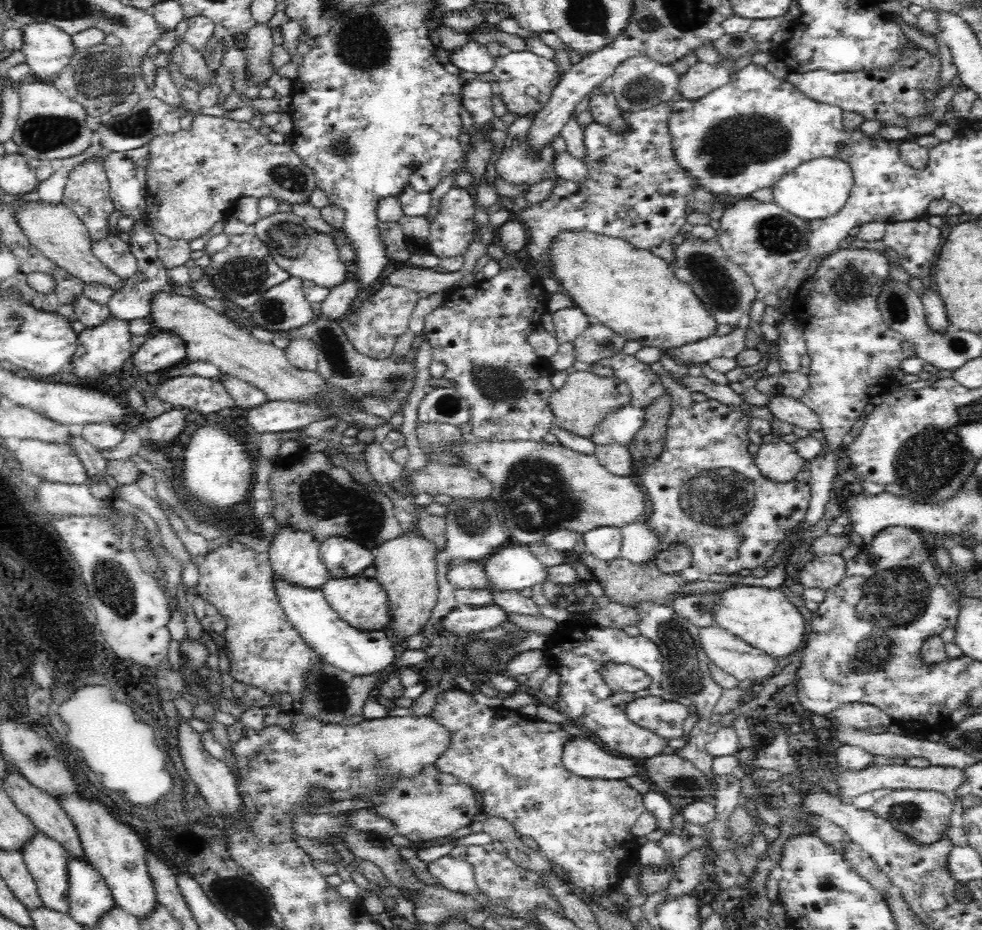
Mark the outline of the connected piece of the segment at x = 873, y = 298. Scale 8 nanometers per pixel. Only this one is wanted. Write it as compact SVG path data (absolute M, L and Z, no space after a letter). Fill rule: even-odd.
M836 248L832 253L826 255L820 262L820 266L812 276L806 277L804 283L798 288L798 293L795 294L795 298L790 300L789 309L793 313L796 323L799 323L803 328L803 334L807 342L807 354L811 361L809 364L810 372L807 377L809 380L808 390L799 398L807 407L810 407L812 411L816 412L821 421L823 431L821 437L826 445L832 445L839 447L840 444L848 440L848 433L851 427L856 423L859 416L866 413L868 408L871 407L871 400L874 396L878 396L886 392L886 389L897 385L897 380L901 378L902 370L900 364L902 361L914 356L913 348L911 344L902 337L902 334L889 328L882 317L880 307L878 305L878 298L881 294L882 286L886 283L890 276L890 263L886 255L878 252L878 250L864 248Z

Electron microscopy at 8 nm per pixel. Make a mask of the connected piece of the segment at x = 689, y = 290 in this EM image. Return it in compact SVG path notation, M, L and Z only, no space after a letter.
M564 231L553 240L552 247L549 248L549 251L551 252L553 261L552 277L557 280L561 286L562 292L572 298L571 300L575 305L588 316L590 324L603 323L607 328L614 330L618 335L624 336L624 339L630 338L630 341L640 342L642 347L656 347L662 351L666 351L670 348L680 348L686 346L685 344L698 343L700 340L710 338L710 334L716 334L714 330L716 330L717 321L714 320L714 316L710 313L710 310L702 305L700 299L696 297L694 288L678 280L671 266L662 257L656 256L649 250L636 248L625 240L608 235L590 234L590 231Z

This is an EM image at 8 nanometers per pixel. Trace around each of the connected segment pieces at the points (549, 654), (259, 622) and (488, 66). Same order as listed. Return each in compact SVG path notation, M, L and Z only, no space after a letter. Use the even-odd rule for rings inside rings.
M574 618L564 626L560 625L558 632L550 636L550 642L551 646L546 651L545 658L551 672L556 672L560 676L559 692L555 698L557 708L567 714L573 722L585 726L600 738L606 751L624 757L643 759L662 754L668 740L647 728L634 724L626 714L626 708L632 700L646 696L659 696L667 701L678 701L685 706L691 704L688 697L665 692L661 687L661 676L665 669L658 645L642 634L632 637L624 633L622 629L601 627L596 624L586 626ZM606 662L627 664L643 670L651 678L650 686L644 691L614 694L598 672L602 664Z
M224 540L213 551L211 550L199 563L198 568L198 596L213 604L219 614L226 620L224 632L225 648L229 660L229 674L238 682L250 684L263 690L268 696L278 692L289 692L297 702L306 690L306 674L314 668L316 662L324 661L322 655L314 651L310 645L294 630L284 609L279 603L277 592L274 590L274 572L269 561L269 553L258 553L252 548L236 540Z
M470 40L450 52L449 62L457 66L460 71L482 74L492 70L495 56L488 52L484 45Z

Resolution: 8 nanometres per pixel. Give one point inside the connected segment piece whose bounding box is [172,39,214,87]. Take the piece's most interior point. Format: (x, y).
(191, 63)

